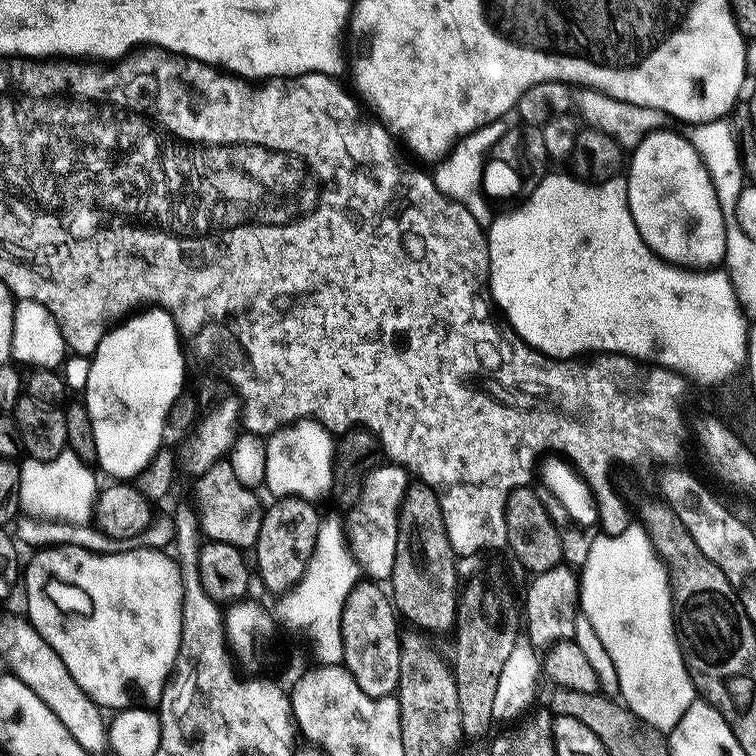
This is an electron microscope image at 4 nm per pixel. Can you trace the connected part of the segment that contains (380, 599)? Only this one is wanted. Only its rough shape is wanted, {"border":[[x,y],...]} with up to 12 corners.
{"border":[[379,583],[342,610],[342,664],[378,699],[400,687],[398,613]]}

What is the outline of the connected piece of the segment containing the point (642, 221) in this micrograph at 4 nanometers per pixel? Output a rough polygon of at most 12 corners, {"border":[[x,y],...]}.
{"border":[[687,135],[631,149],[630,214],[655,256],[712,270],[722,206]]}

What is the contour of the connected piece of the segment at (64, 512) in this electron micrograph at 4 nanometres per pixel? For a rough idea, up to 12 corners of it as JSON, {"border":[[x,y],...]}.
{"border":[[64,448],[27,457],[19,502],[27,517],[85,524],[98,483]]}

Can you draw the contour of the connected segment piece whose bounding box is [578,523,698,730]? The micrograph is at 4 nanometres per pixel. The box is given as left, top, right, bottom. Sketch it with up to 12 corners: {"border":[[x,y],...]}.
{"border":[[648,533],[593,535],[579,611],[625,708],[671,730],[697,699]]}

